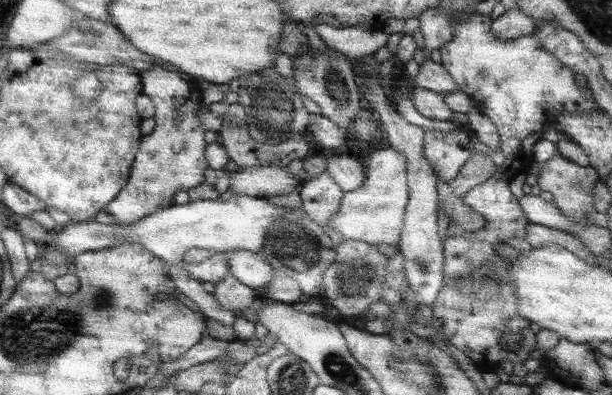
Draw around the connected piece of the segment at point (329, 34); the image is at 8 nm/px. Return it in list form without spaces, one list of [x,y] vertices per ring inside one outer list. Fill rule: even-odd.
[[[317,18],[307,23],[313,27],[313,31],[325,42],[327,48],[342,53],[354,62],[364,56],[374,56],[377,50],[385,46],[390,36],[386,32],[376,31],[364,24],[337,29],[317,21]]]

